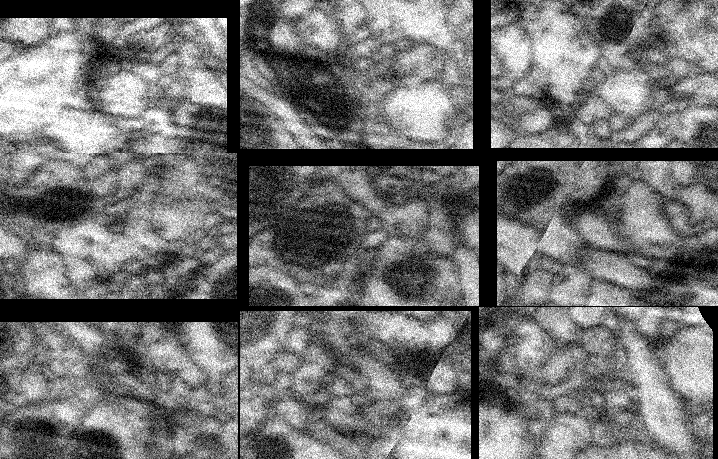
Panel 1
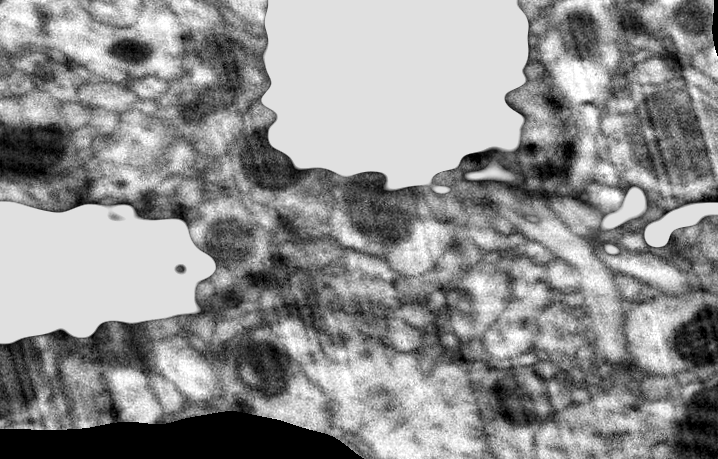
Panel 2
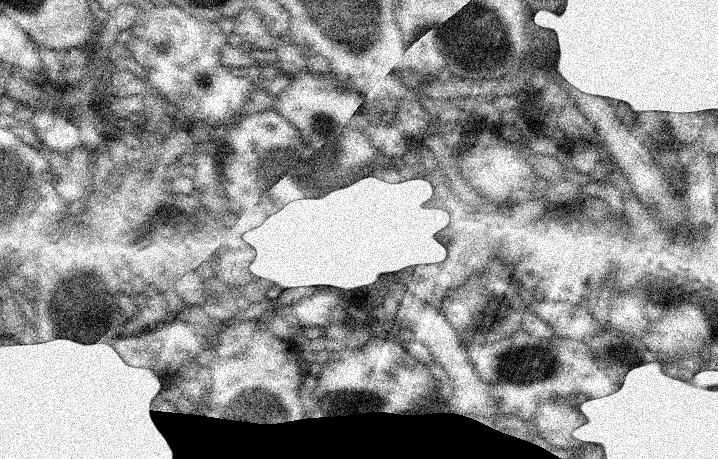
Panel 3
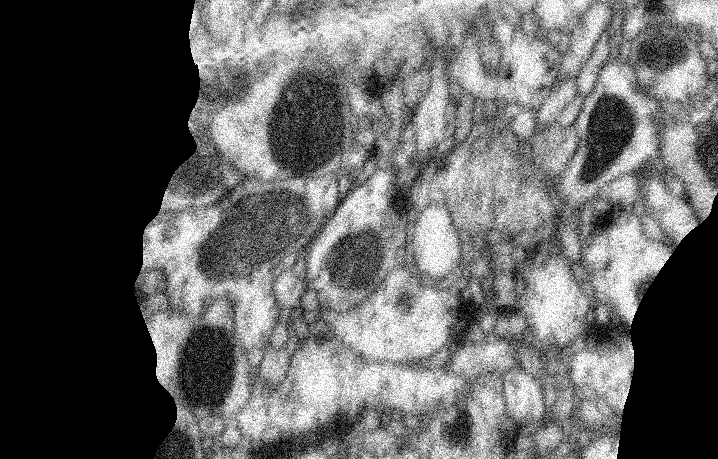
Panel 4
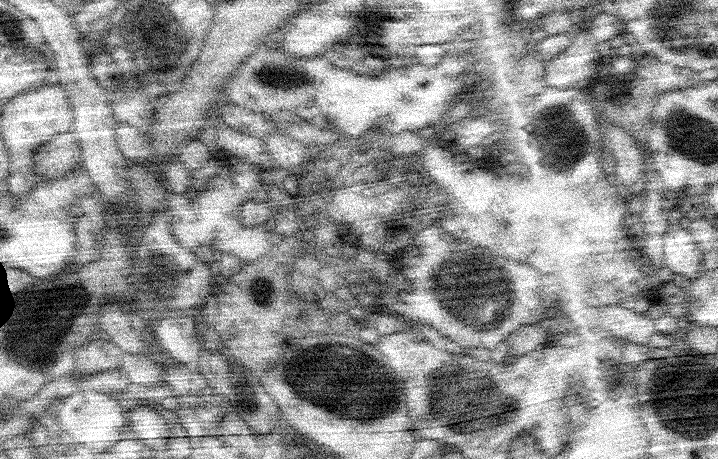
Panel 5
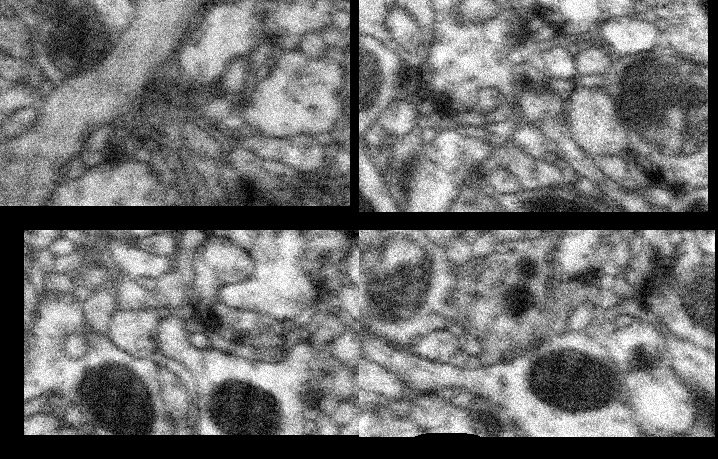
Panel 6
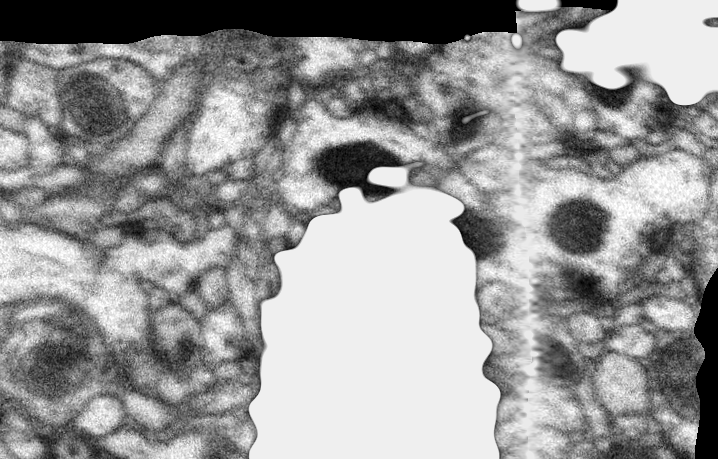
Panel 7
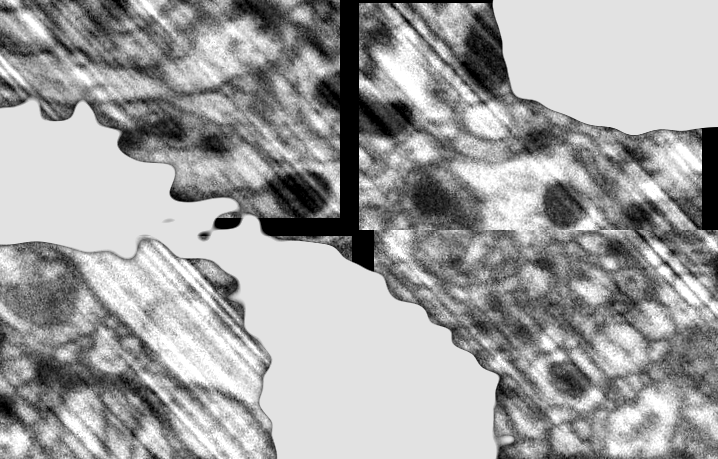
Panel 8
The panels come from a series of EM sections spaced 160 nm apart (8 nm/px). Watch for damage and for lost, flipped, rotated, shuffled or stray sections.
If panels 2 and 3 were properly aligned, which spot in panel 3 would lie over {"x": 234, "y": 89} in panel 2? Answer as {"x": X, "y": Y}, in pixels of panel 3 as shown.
{"x": 460, "y": 308}

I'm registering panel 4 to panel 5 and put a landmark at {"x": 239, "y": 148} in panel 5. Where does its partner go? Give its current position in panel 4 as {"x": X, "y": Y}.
{"x": 552, "y": 81}

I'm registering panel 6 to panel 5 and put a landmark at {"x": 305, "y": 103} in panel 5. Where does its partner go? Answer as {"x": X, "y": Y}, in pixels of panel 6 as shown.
{"x": 211, "y": 98}

